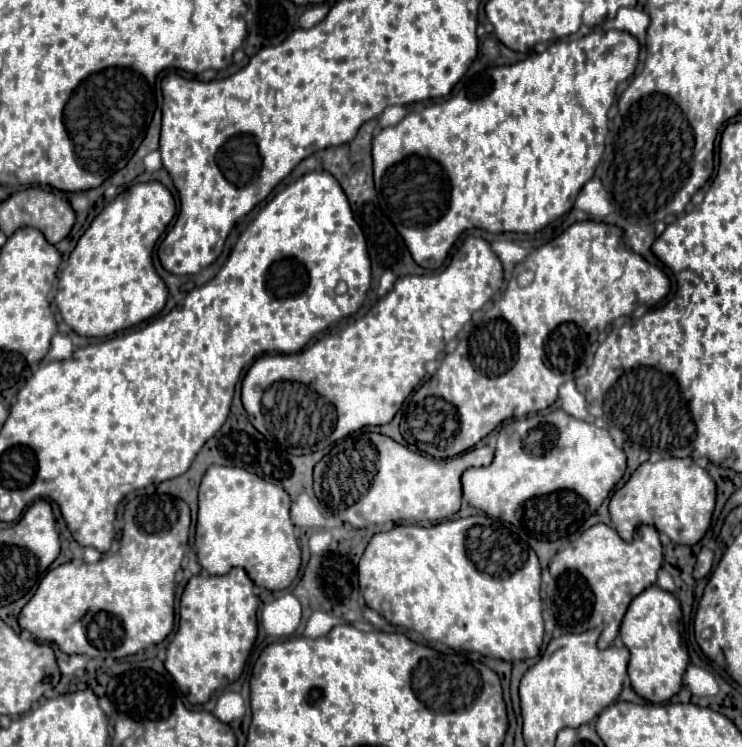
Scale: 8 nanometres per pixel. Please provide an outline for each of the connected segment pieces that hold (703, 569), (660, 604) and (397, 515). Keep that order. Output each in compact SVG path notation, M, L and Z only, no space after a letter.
M701 548L701 552L697 554L697 564L695 564L693 578L695 580L705 578L711 572L711 566L713 566L713 552L709 548Z
M653 584L633 598L621 624L623 644L631 652L629 678L633 690L653 704L669 702L683 686L683 674L689 666L689 654L679 634L679 618L679 600L671 592L665 592Z
M355 432L337 442L327 456L315 466L315 494L327 510L353 528L383 522L437 522L459 512L461 474L467 468L489 466L493 450L489 446L471 448L453 460L431 460L415 454L395 440L375 432Z

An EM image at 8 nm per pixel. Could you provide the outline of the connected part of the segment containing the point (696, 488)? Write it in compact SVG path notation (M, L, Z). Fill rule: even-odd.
M669 458L655 464L645 462L629 478L629 482L613 494L609 502L609 514L613 528L625 542L633 540L633 534L641 524L649 524L667 534L673 544L695 546L709 530L715 508L715 494L717 486L713 478L691 458Z

